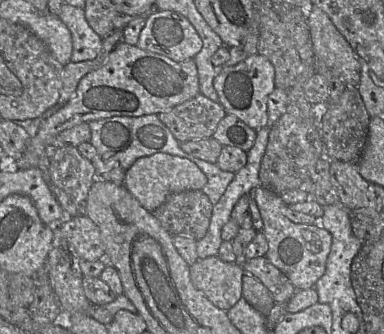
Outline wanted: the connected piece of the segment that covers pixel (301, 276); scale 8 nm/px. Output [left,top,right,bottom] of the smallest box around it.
[252,187,332,290]

